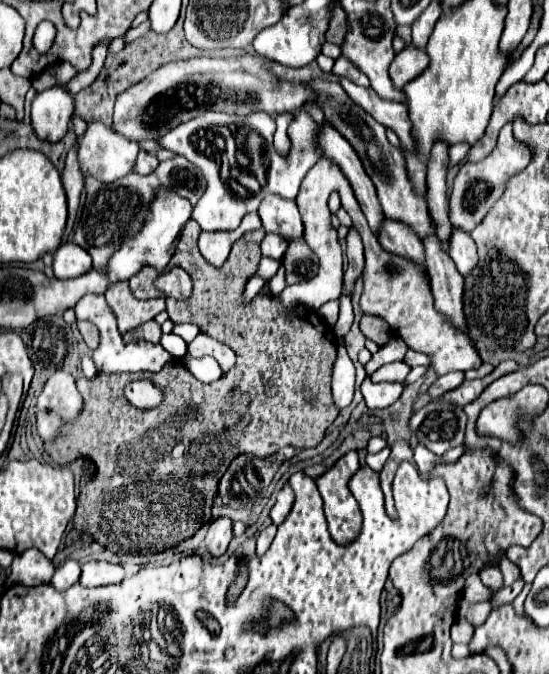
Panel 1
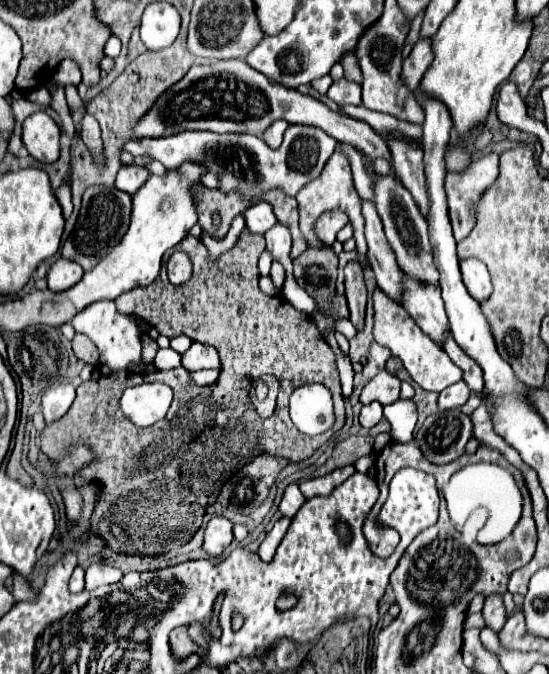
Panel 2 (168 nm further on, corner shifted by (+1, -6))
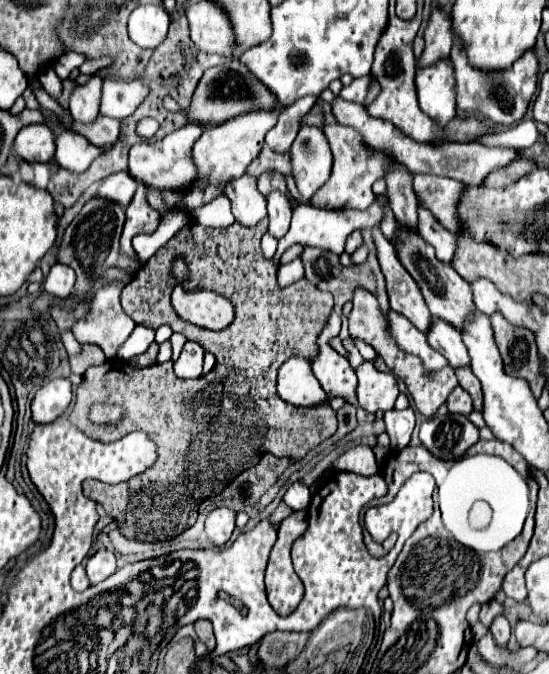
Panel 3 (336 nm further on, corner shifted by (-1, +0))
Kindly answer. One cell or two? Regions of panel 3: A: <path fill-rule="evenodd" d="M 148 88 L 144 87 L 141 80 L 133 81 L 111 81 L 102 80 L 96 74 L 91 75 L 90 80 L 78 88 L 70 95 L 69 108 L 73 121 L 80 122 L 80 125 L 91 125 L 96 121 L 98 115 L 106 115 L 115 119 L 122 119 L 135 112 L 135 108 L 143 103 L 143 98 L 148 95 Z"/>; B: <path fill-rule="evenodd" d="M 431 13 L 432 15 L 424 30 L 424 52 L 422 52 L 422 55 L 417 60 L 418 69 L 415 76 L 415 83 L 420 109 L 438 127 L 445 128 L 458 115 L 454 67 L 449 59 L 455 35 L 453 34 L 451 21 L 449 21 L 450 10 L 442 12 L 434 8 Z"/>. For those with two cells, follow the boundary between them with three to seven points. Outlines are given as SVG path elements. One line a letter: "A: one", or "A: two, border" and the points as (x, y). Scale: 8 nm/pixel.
A: two, border (103, 81), (98, 102), (99, 114)
B: two, border (448, 58), (440, 58), (426, 67), (418, 68)

